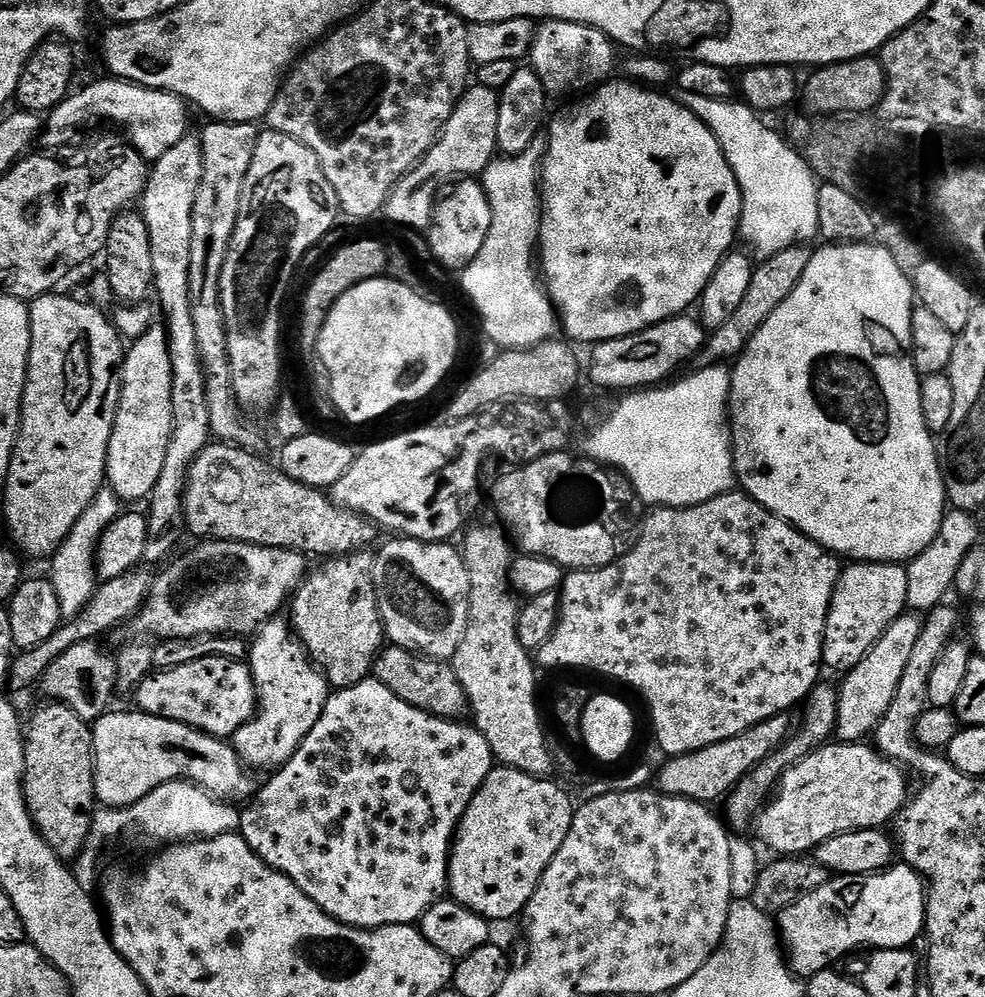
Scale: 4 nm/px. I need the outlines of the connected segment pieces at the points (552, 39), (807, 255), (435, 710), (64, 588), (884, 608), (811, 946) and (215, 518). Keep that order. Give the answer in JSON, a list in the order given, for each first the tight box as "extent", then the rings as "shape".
[{"extent":[527,20,617,98],"shape":[[[545,20],[533,31],[532,47],[528,51],[527,59],[549,97],[576,98],[599,88],[613,75],[615,51],[617,49],[608,35],[596,28],[565,20]]]},{"extent":[702,244,812,366],"shape":[[[795,244],[786,250],[778,250],[778,254],[763,257],[753,267],[746,298],[742,298],[738,310],[734,310],[734,314],[730,314],[730,318],[726,318],[726,322],[721,328],[715,329],[707,337],[702,349],[702,360],[705,365],[716,366],[721,362],[735,361],[750,342],[750,338],[754,338],[754,334],[758,334],[762,322],[766,322],[766,318],[770,318],[770,314],[774,314],[774,310],[778,310],[778,306],[782,306],[782,302],[786,302],[786,298],[790,298],[794,286],[798,286],[802,274],[806,274],[806,266],[810,266],[812,253],[811,247]]]},{"extent":[374,646,468,718],"shape":[[[385,646],[376,655],[374,679],[382,682],[402,702],[418,710],[428,712],[431,716],[456,718],[460,711],[468,708],[468,699],[454,674],[451,663],[442,660],[431,660],[419,652],[410,652],[407,648]]]},{"extent":[48,488,122,618],"shape":[[[103,488],[95,496],[94,502],[87,507],[73,530],[67,535],[59,546],[59,550],[51,557],[50,573],[48,579],[54,586],[54,592],[58,596],[60,609],[66,618],[76,616],[84,609],[96,589],[95,556],[97,542],[100,541],[106,526],[120,515],[122,511],[121,501],[109,488]]]},{"extent":[823,563,907,674],"shape":[[[849,563],[832,589],[832,601],[824,627],[823,667],[846,674],[858,666],[885,630],[899,616],[905,615],[907,608],[907,567],[904,564]]]},{"extent":[778,862,926,978],"shape":[[[900,862],[895,866],[889,866],[883,872],[873,872],[870,876],[836,876],[830,878],[822,886],[818,886],[818,890],[814,890],[810,894],[800,896],[792,901],[783,912],[778,916],[778,932],[782,937],[782,948],[786,953],[787,963],[793,972],[801,978],[811,978],[819,972],[829,971],[833,967],[835,960],[843,958],[847,952],[852,952],[855,948],[868,948],[867,950],[875,950],[877,948],[908,948],[916,939],[921,939],[922,933],[926,928],[926,884],[920,873],[909,868],[907,864]]]},{"extent":[184,442,378,558],"shape":[[[210,442],[202,454],[198,454],[190,466],[188,484],[184,488],[184,527],[189,533],[200,536],[196,538],[201,541],[233,540],[263,548],[285,548],[308,558],[349,556],[351,552],[362,552],[372,546],[368,544],[377,543],[378,529],[371,520],[349,508],[339,508],[332,503],[327,491],[294,482],[294,478],[281,472],[275,463],[267,464],[256,454],[255,451],[223,442]]]}]

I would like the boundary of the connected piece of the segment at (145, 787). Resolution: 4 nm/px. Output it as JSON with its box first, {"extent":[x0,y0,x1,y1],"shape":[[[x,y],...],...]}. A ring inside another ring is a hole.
{"extent":[91,710,254,808],"shape":[[[109,710],[91,725],[92,751],[96,766],[96,791],[99,803],[104,808],[129,808],[142,798],[146,798],[146,794],[150,794],[158,786],[175,780],[187,780],[197,784],[199,788],[212,793],[217,800],[225,802],[241,802],[240,800],[244,799],[247,801],[253,795],[254,784],[252,788],[252,780],[248,777],[249,769],[240,763],[231,743],[225,742],[221,737],[200,732],[182,722],[174,722],[161,716],[151,716],[139,710],[131,711]]]}

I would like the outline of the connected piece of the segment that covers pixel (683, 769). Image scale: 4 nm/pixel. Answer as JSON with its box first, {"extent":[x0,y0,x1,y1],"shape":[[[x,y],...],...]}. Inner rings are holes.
{"extent":[655,714,794,802],"shape":[[[781,714],[754,725],[734,738],[726,738],[697,752],[687,752],[665,759],[665,764],[655,773],[655,787],[665,796],[681,796],[687,800],[701,802],[713,802],[712,800],[718,799],[719,796],[720,799],[727,797],[739,780],[749,776],[752,769],[758,767],[777,748],[784,747],[785,740],[794,728],[788,718],[787,715]]]}

